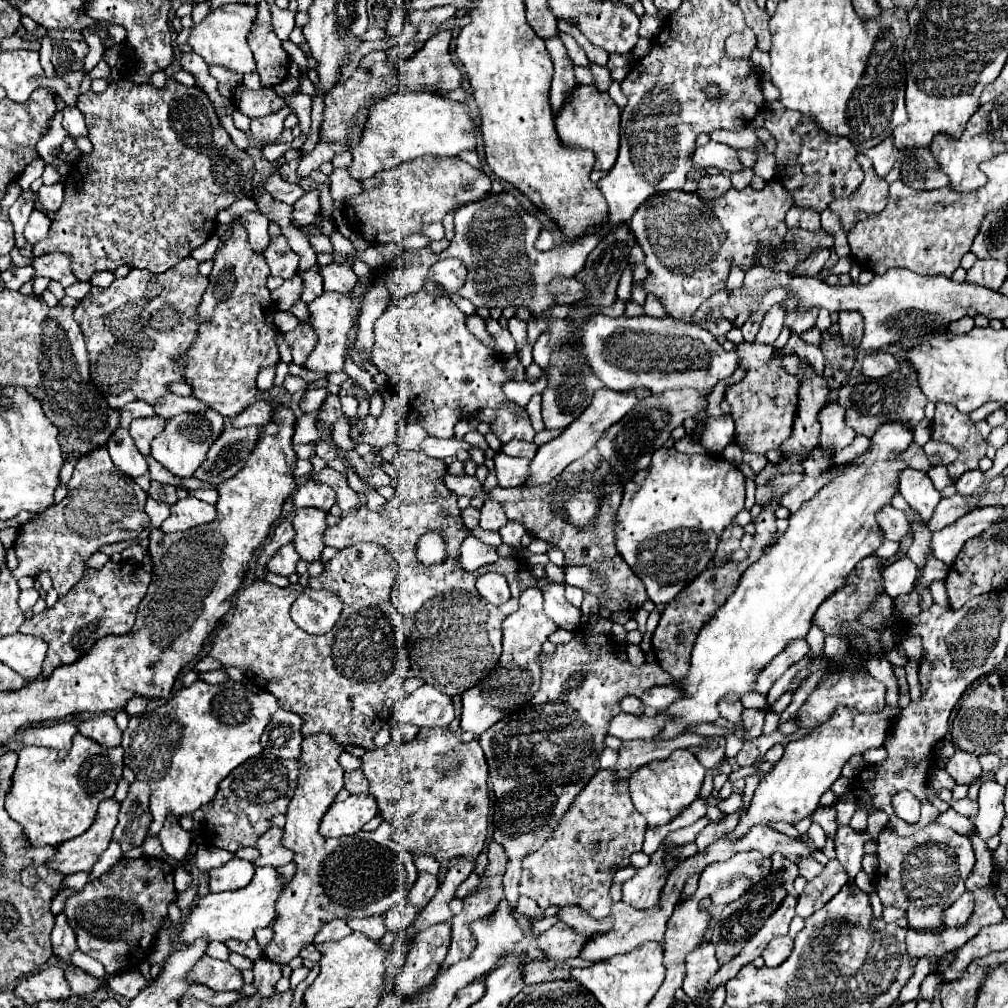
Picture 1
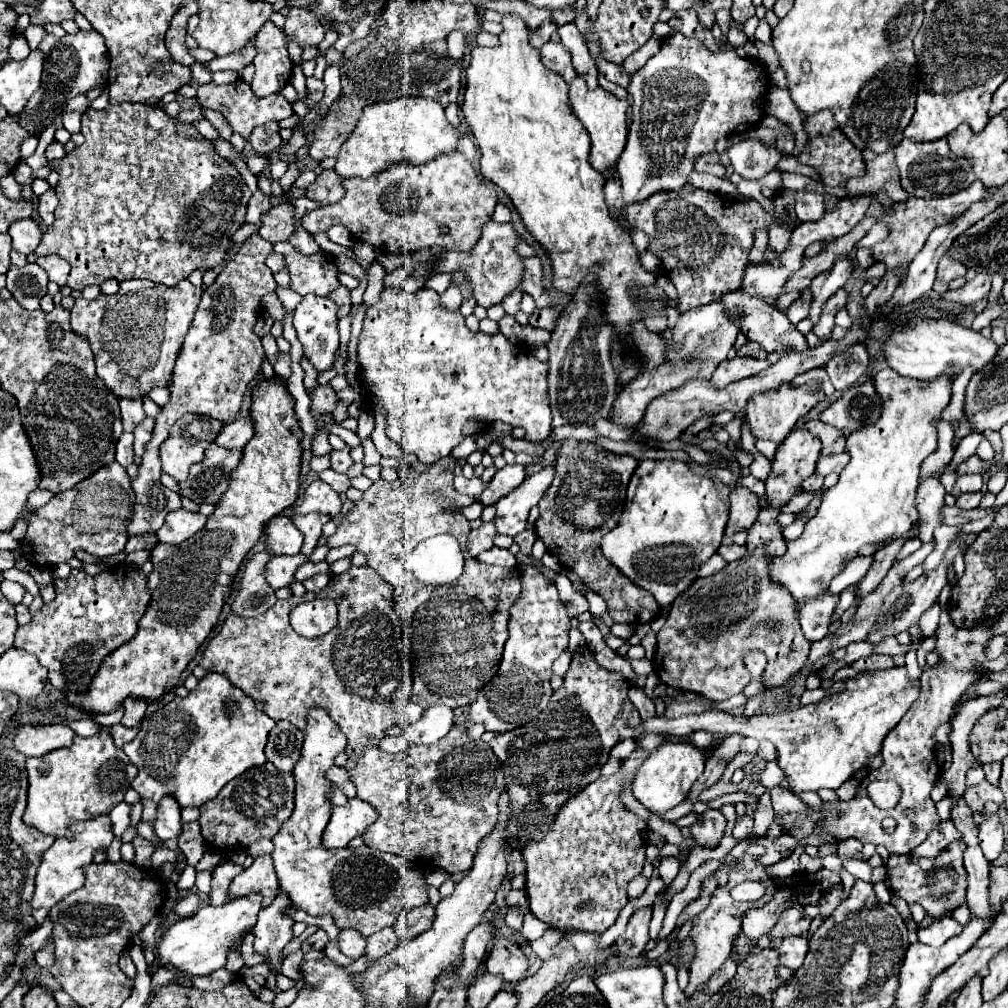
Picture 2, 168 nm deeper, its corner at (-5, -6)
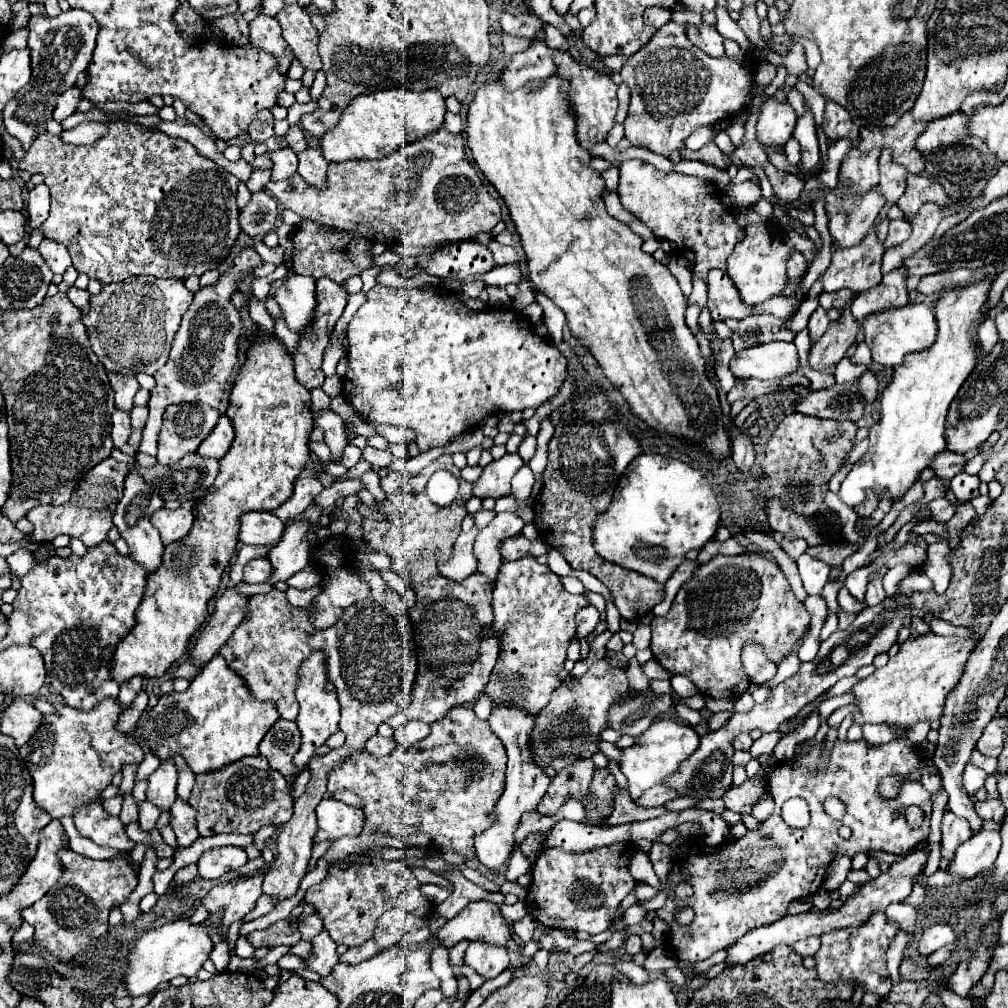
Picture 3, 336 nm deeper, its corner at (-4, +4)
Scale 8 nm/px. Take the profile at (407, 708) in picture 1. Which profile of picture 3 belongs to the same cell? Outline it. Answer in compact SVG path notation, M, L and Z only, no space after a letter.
M410 721L406 727L400 727L394 731L394 741L396 747L412 747L418 741L422 741L424 737L430 735L430 725L422 723L422 721Z

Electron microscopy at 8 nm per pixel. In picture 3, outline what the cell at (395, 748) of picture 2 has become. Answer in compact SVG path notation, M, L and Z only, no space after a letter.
M374 735L368 743L366 743L366 747L364 749L368 749L368 753L372 755L372 757L382 757L382 755L388 755L392 749L394 749L396 745L394 745L394 739L384 739L384 737L380 737L380 735Z

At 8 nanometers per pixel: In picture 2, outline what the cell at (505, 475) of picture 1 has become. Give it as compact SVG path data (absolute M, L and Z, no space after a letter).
M519 463L505 465L501 471L495 473L495 477L489 481L485 491L481 493L481 503L483 505L497 503L507 493L511 493L515 487L519 487L519 483L523 483L525 475L527 475L527 469L523 465L519 465Z

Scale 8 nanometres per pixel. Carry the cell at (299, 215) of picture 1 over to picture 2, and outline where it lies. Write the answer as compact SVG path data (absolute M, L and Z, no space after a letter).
M291 203L271 207L269 213L263 215L259 235L271 243L287 241L291 235L295 235L295 207Z

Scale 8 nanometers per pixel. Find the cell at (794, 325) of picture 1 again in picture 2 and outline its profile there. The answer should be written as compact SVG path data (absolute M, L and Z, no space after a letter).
M839 257L835 261L835 265L825 271L819 273L813 283L811 283L811 293L813 293L813 301L811 301L811 309L809 309L809 319L813 325L819 323L821 317L821 309L825 305L825 301L845 285L845 281L849 279L853 271L853 263L849 263L849 257Z

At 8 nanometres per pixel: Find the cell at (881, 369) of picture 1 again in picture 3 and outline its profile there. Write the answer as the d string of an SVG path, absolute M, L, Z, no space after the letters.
M986 275L982 281L944 293L934 303L938 337L928 349L906 355L904 363L894 369L892 383L882 391L882 417L870 427L870 447L842 481L838 497L846 505L852 507L860 503L866 497L864 489L874 489L878 495L888 489L892 501L896 501L912 487L912 483L916 481L920 471L928 467L932 457L946 451L944 419L950 401L956 397L962 383L976 367L980 349L978 339L970 337L970 331L976 331L988 317L986 303L990 287L992 277Z

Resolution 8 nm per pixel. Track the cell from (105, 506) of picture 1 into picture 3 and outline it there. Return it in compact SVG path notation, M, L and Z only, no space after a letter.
M112 457L106 461L100 461L90 473L78 483L78 489L74 489L74 497L66 505L42 505L34 507L26 519L34 525L34 537L36 541L52 541L56 535L68 535L78 537L86 547L98 545L98 541L106 539L106 533L112 527L112 515L118 503L118 497L122 497L124 479L128 475L130 467L126 463L118 463Z

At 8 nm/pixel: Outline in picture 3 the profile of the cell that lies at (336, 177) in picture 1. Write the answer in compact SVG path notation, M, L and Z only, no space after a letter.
M308 147L306 151L296 153L296 157L298 157L298 169L296 169L296 173L304 181L308 181L308 185L314 185L314 187L322 189L322 185L326 181L328 161L322 157L320 149L318 147Z

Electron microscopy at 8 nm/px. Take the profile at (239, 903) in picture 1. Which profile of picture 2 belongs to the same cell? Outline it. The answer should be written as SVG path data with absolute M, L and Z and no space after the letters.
M251 893L247 897L231 899L219 907L205 905L193 917L179 919L163 933L157 945L157 959L161 967L173 963L175 967L191 975L209 975L215 969L225 967L227 955L241 943L243 935L255 927L257 915L261 911L261 901L261 893Z

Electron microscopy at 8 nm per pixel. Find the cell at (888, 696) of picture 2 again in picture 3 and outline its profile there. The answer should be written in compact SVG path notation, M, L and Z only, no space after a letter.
M972 631L970 637L938 637L934 633L912 633L900 647L896 657L876 669L870 677L854 685L852 693L858 697L860 713L854 715L858 725L864 723L894 723L900 727L918 721L938 721L944 711L946 695L956 687L962 677L964 665L980 641L980 633Z

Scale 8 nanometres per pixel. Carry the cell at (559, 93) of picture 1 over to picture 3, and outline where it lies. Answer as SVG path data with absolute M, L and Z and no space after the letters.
M536 41L528 51L512 55L510 63L502 71L502 85L508 91L516 91L528 85L528 81L540 81L554 73L556 65L552 61L550 49L542 41Z

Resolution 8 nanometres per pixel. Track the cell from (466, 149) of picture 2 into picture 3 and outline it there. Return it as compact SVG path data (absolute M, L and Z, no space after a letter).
M446 111L446 115L444 115L444 127L450 133L460 133L462 131L462 119L460 119L460 115Z

